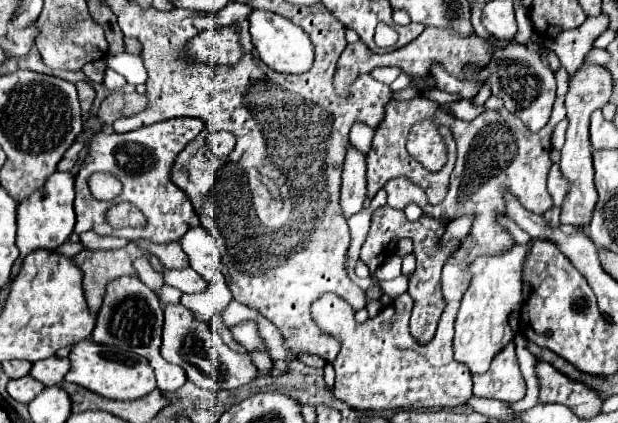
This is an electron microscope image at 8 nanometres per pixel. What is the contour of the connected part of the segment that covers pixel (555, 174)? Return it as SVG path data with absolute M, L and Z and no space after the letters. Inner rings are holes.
M557 164L551 166L547 186L549 186L549 194L551 194L551 198L553 198L553 204L561 206L563 196L565 196L565 192L567 192L567 184L565 184L565 180L561 178L561 172L559 172L559 166L557 166Z

